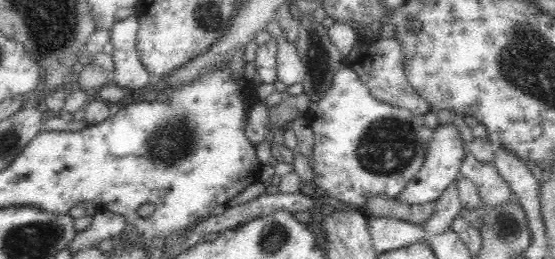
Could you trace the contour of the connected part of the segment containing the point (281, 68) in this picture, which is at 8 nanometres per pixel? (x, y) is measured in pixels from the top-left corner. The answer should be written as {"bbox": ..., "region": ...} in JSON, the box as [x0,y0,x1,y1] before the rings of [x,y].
{"bbox":[266,19,305,86],"region":[[[275,19],[267,24],[266,30],[277,45],[276,79],[281,80],[287,86],[301,83],[305,76],[305,67],[296,49],[296,43],[286,39],[283,29]]]}

